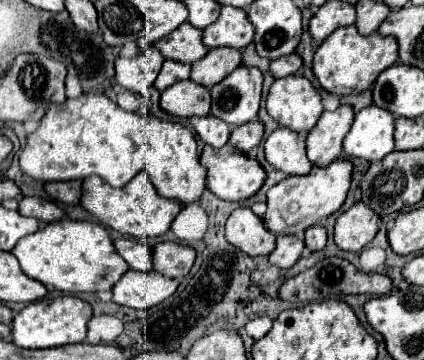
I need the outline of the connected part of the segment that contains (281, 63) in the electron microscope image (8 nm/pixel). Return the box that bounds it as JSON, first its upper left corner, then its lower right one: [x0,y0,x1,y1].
[270,54,302,78]

